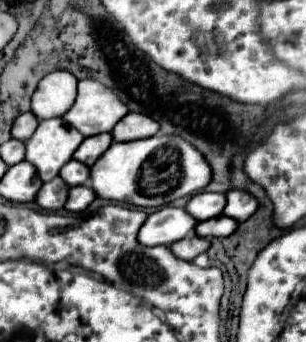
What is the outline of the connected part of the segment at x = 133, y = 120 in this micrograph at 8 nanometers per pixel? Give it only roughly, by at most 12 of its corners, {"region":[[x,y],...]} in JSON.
{"region":[[128,113],[112,129],[114,141],[136,141],[158,133],[144,113]]}

